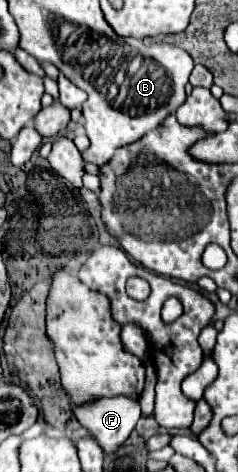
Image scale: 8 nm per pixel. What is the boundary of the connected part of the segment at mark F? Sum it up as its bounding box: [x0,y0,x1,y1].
[74,397,140,455]

